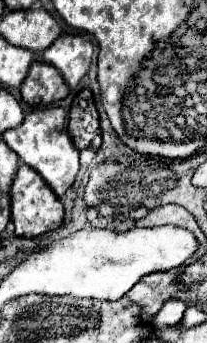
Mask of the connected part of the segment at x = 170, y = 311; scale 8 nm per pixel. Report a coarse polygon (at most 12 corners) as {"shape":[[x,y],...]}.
{"shape":[[167,299],[151,319],[153,327],[171,327],[183,319],[187,305]]}

